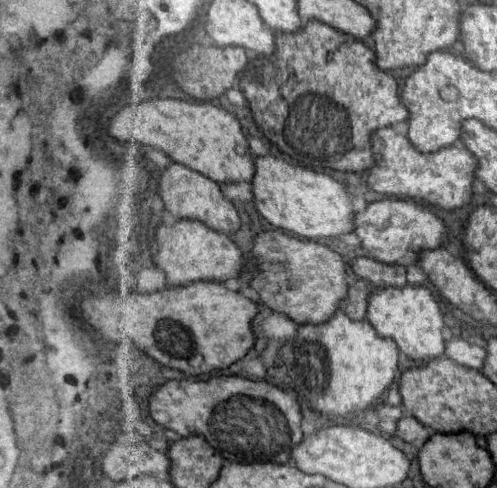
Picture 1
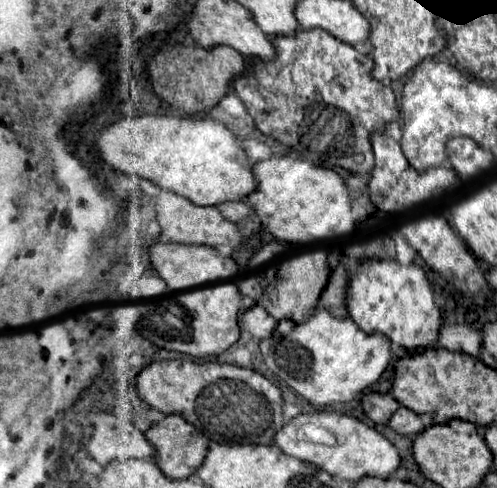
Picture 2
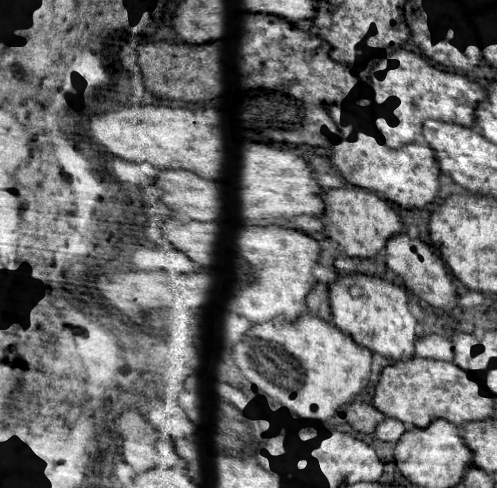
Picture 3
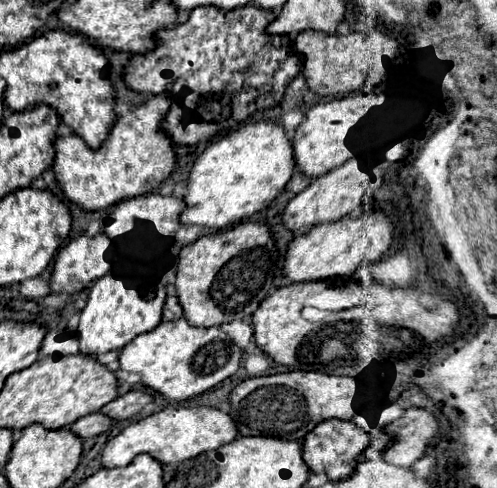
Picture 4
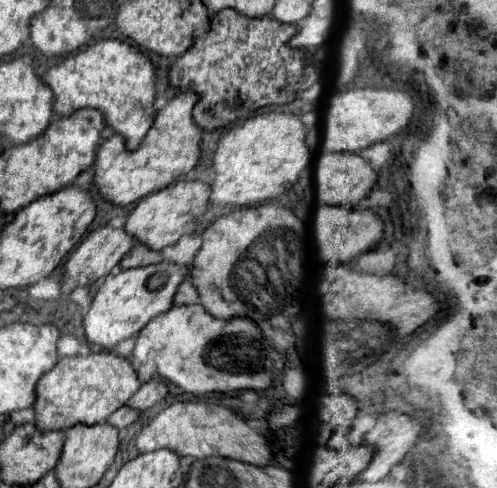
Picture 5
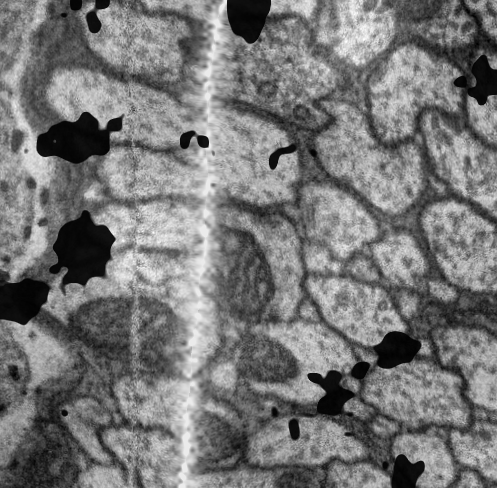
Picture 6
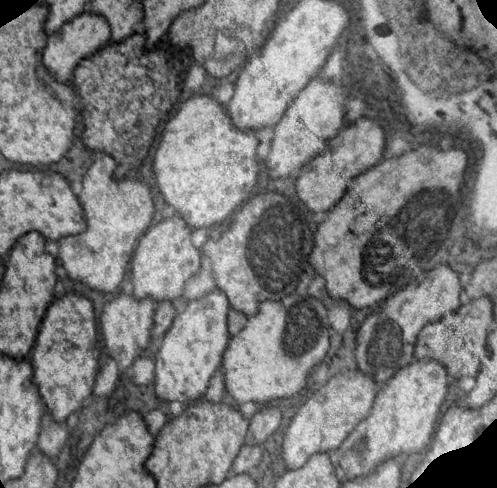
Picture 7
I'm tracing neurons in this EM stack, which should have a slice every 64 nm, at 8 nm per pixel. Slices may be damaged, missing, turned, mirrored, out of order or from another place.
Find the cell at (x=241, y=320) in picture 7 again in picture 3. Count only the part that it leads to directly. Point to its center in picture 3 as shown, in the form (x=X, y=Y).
(x=317, y=303)

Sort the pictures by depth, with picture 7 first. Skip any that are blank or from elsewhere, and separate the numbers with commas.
7, 6, 5, 4, 3, 2, 1

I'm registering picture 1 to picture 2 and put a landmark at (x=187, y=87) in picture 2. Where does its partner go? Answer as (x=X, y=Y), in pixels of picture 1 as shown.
(x=193, y=76)

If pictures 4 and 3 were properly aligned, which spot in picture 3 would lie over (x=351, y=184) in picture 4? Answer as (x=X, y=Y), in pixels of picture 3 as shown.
(x=165, y=191)

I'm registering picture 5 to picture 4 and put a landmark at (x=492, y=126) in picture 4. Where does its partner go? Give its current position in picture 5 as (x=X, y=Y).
(x=474, y=131)

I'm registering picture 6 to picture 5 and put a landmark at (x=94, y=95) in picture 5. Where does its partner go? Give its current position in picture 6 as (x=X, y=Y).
(x=431, y=101)

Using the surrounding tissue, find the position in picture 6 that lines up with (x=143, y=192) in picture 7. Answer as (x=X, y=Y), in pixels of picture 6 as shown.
(x=304, y=141)

